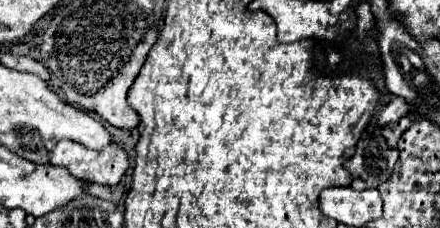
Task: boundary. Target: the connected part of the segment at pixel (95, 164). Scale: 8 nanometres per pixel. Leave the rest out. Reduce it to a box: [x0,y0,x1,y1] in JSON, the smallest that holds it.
[50,139,128,187]

